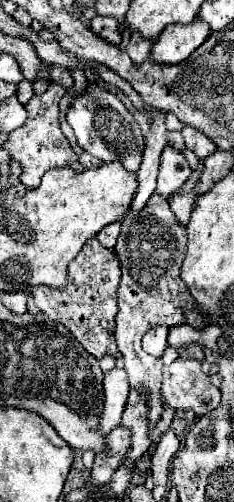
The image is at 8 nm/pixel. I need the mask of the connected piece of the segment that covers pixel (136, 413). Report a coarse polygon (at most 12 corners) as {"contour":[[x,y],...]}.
{"contour":[[130,390],[122,424],[132,430],[132,450],[124,462],[144,456],[148,440],[148,404]]}

